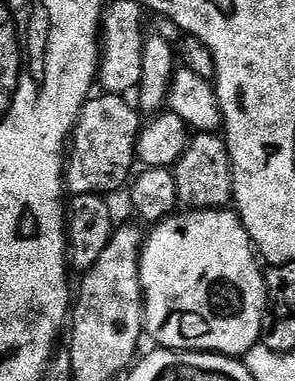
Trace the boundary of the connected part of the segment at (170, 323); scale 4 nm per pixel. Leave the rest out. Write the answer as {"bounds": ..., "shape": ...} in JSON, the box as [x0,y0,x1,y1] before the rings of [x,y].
{"bounds":[142,210,268,357],"shape":[[[182,210],[167,216],[149,231],[142,250],[142,299],[144,328],[154,335],[155,345],[173,348],[175,352],[217,352],[219,356],[245,357],[262,339],[262,312],[264,316],[268,301],[266,277],[263,269],[258,269],[259,257],[241,219],[230,210]]]}

